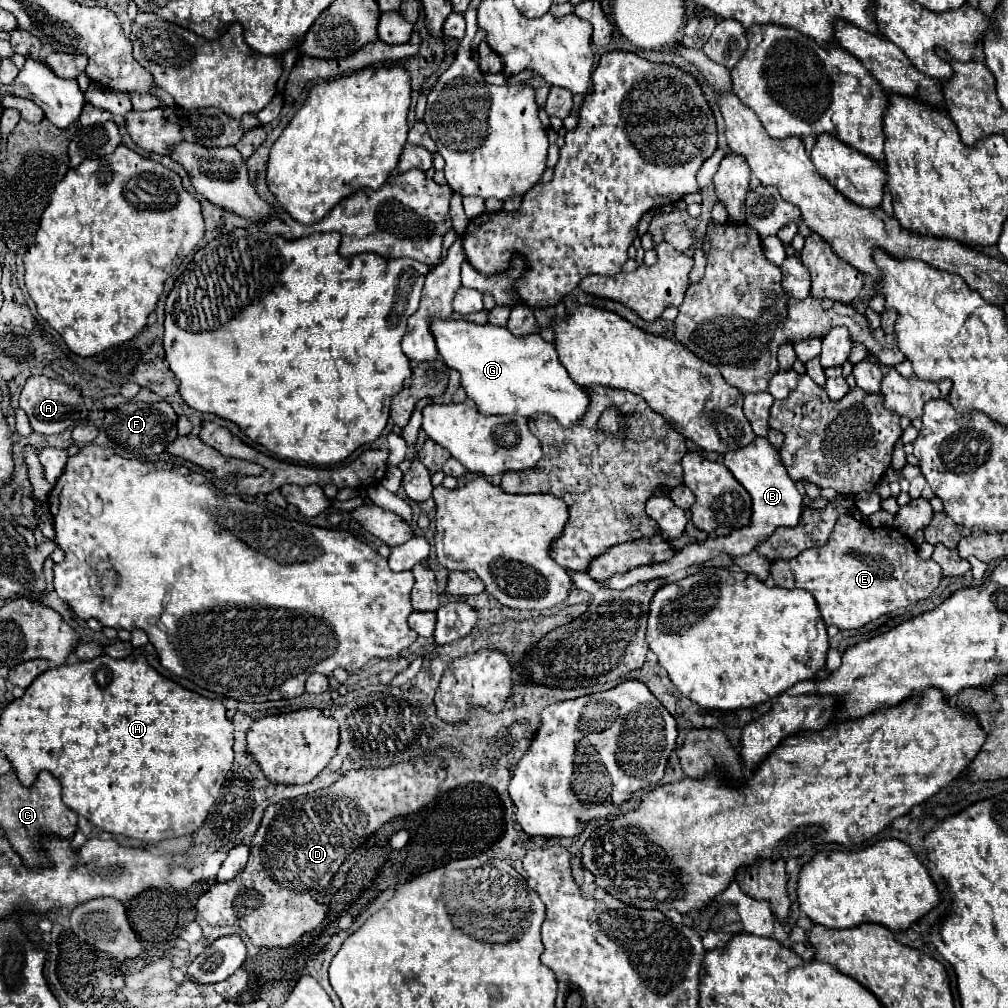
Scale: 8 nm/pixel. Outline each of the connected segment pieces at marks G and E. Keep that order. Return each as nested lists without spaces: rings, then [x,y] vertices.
[[[450,318],[450,320],[432,320],[432,332],[438,344],[438,352],[444,358],[444,362],[460,372],[462,388],[466,394],[476,402],[478,410],[484,416],[494,414],[516,414],[516,416],[532,416],[532,414],[548,414],[554,416],[556,422],[562,428],[570,428],[582,420],[590,406],[590,394],[586,388],[576,384],[562,362],[558,360],[558,354],[554,350],[554,344],[546,342],[540,334],[528,334],[528,336],[514,336],[508,328],[492,326],[492,324],[472,324],[462,318]]]
[[[850,514],[838,516],[836,528],[822,548],[802,550],[792,560],[776,560],[772,562],[770,572],[776,586],[808,590],[816,598],[824,622],[836,624],[838,628],[860,628],[882,614],[928,598],[942,578],[942,568],[938,568],[934,560],[924,562],[914,550],[914,546],[906,546],[906,538],[896,528],[872,528]]]

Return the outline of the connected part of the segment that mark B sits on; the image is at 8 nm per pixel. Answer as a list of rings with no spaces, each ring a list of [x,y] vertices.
[[[756,436],[754,442],[750,442],[744,448],[736,448],[732,452],[724,454],[724,466],[734,474],[734,478],[746,488],[746,492],[752,498],[752,518],[750,524],[744,528],[736,528],[734,532],[730,532],[728,536],[708,536],[704,542],[698,544],[688,544],[684,546],[672,560],[666,562],[658,562],[658,564],[648,564],[648,566],[638,566],[632,568],[624,574],[614,574],[612,578],[600,582],[604,588],[614,588],[614,590],[626,590],[634,584],[640,582],[650,582],[650,580],[668,580],[668,582],[676,582],[688,574],[698,572],[704,562],[716,558],[718,554],[728,554],[728,556],[744,556],[750,554],[758,544],[762,544],[764,540],[770,538],[770,534],[776,528],[782,526],[796,526],[802,514],[802,494],[796,490],[794,482],[790,480],[780,452],[768,442],[768,438]]]

